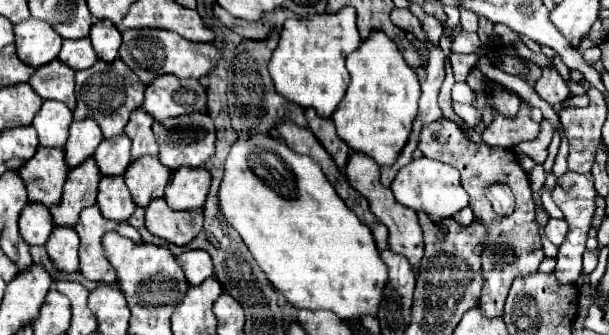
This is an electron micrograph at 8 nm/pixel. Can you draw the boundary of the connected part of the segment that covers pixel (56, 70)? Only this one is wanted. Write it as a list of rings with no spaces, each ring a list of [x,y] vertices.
[[[52,60],[48,66],[36,68],[34,76],[28,80],[34,92],[44,100],[66,102],[70,110],[76,108],[74,98],[74,70],[60,60]]]

